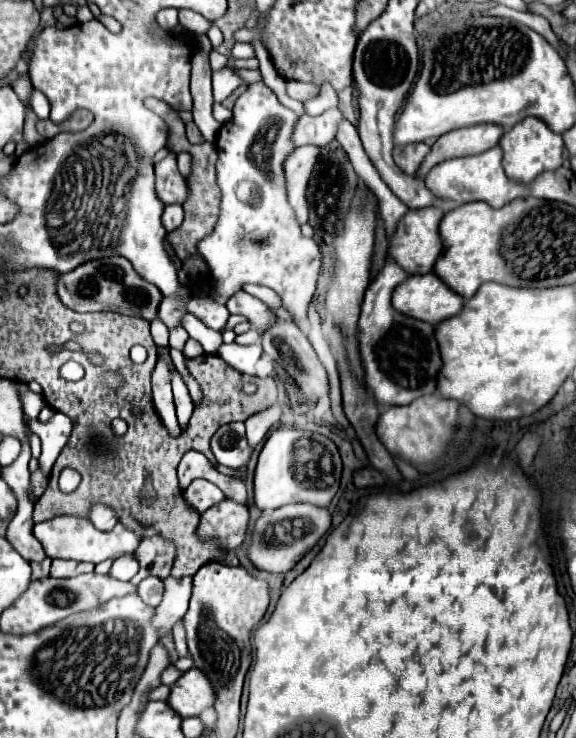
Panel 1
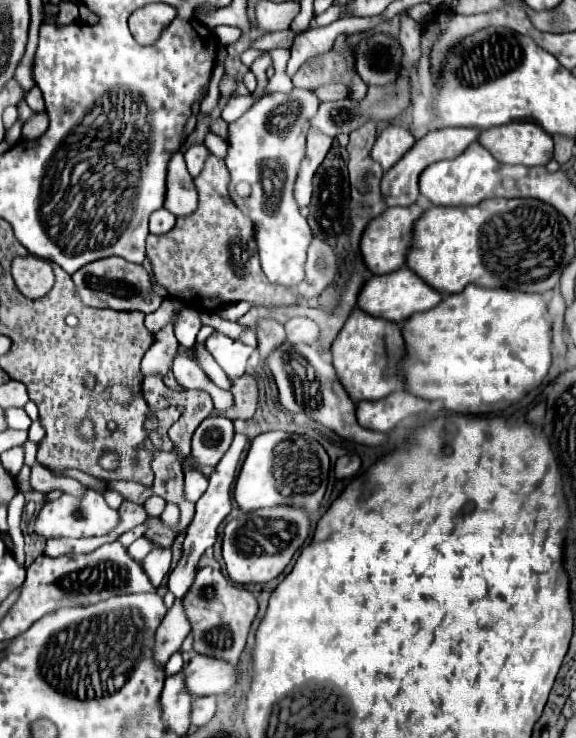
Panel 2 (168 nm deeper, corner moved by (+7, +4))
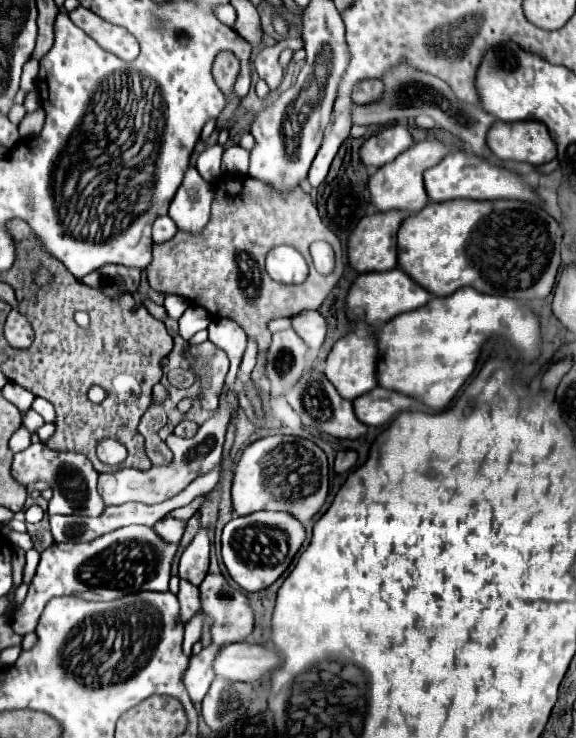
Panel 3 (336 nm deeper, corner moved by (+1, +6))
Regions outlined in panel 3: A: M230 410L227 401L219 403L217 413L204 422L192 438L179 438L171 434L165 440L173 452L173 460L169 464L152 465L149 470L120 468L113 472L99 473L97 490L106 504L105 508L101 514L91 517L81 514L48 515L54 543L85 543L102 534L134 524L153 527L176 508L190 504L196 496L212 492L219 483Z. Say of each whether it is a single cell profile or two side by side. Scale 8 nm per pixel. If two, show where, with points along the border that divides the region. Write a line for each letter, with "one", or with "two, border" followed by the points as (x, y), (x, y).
A: two, border (219, 465), (199, 475), (179, 493), (164, 501), (153, 504), (126, 501), (106, 505)

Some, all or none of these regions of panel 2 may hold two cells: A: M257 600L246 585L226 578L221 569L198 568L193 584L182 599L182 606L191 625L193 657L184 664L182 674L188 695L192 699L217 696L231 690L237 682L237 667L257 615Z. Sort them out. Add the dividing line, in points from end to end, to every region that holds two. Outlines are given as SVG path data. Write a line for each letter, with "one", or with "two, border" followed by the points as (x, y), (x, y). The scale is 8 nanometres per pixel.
A: two, border (194, 653), (220, 658), (236, 667)

